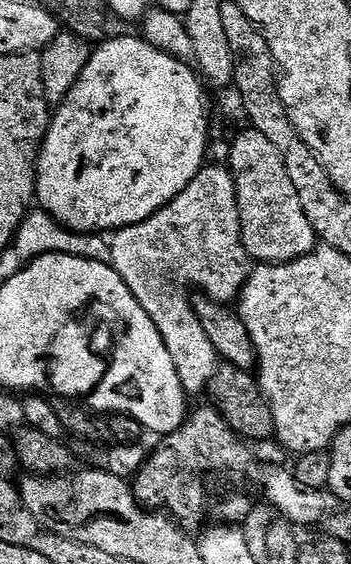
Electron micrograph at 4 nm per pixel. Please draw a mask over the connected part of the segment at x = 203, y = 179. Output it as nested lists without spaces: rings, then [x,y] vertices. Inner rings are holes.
[[[206,165],[166,207],[147,221],[124,227],[112,236],[111,265],[131,289],[135,301],[147,309],[147,317],[155,321],[186,393],[204,392],[219,362],[218,353],[193,312],[189,287],[198,287],[195,289],[200,294],[216,303],[234,302],[251,270],[240,233],[233,177],[224,166]]]

